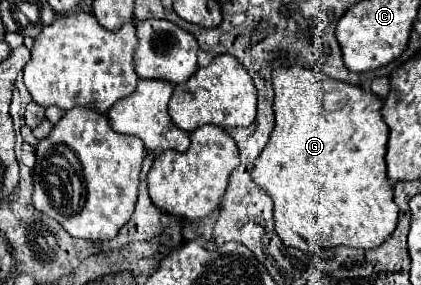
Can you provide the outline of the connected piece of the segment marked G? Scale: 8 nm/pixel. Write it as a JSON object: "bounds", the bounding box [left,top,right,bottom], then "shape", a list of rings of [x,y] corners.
{"bounds":[251,66,399,252],"shape":[[[309,66],[277,68],[273,72],[273,88],[275,128],[251,174],[255,184],[263,188],[275,204],[273,218],[277,236],[285,246],[303,252],[335,248],[341,244],[353,248],[381,246],[395,230],[399,216],[399,208],[393,202],[393,188],[385,170],[385,146],[389,128],[379,114],[383,98],[373,92],[365,92],[359,86],[329,78]]]}

